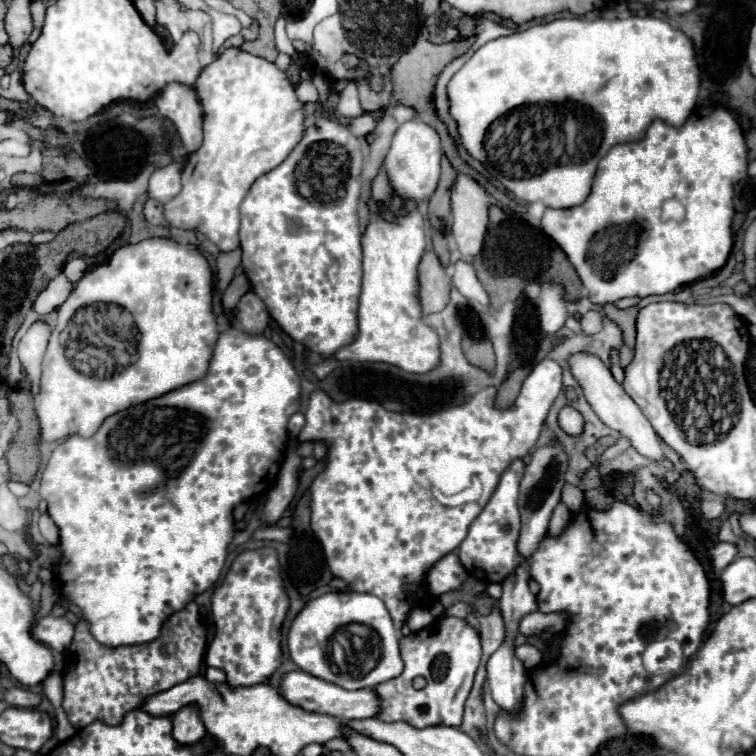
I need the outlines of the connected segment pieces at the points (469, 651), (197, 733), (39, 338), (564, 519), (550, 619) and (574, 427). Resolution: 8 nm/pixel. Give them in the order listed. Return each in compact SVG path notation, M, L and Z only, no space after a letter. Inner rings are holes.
M454 616L438 618L414 636L404 636L400 640L400 656L404 662L404 672L398 678L374 688L380 698L374 718L382 722L408 722L414 728L458 728L462 724L464 702L470 694L472 680L480 664L480 636L476 630ZM418 678L422 680L422 686L416 686Z
M194 706L180 708L172 716L172 726L174 726L172 728L174 740L184 746L194 746L194 744L202 742L206 736L206 728L198 716L198 708L194 708Z
M36 320L26 330L26 334L22 336L22 340L18 344L18 358L20 358L20 364L22 364L24 372L26 372L26 378L30 382L30 394L32 396L36 396L38 390L40 390L38 388L40 362L42 362L42 356L46 352L50 330L52 330L52 324L44 322L44 320Z
M560 502L560 504L554 508L554 514L552 514L548 532L550 532L550 534L558 534L558 532L562 532L562 528L568 524L568 520L570 520L570 510L566 508L566 504Z
M532 612L520 620L518 632L524 636L530 634L540 634L540 632L562 632L564 630L566 616L564 614L542 614L542 612Z
M566 406L562 408L562 412L558 414L558 420L560 420L560 426L568 432L568 434L580 434L582 432L582 416L580 412L576 412L572 406Z

